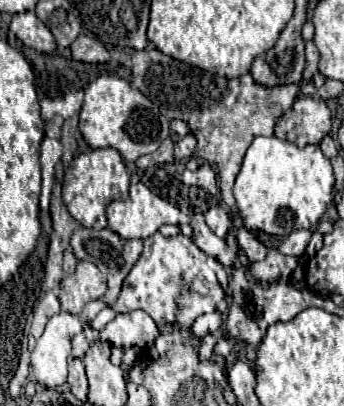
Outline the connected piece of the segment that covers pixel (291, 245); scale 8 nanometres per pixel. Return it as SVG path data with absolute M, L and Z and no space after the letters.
M309 229L295 231L295 233L291 233L291 235L279 245L279 251L281 251L283 255L295 255L295 257L299 257L299 255L303 255L305 247L309 245L309 239L311 239L311 231L309 231Z

